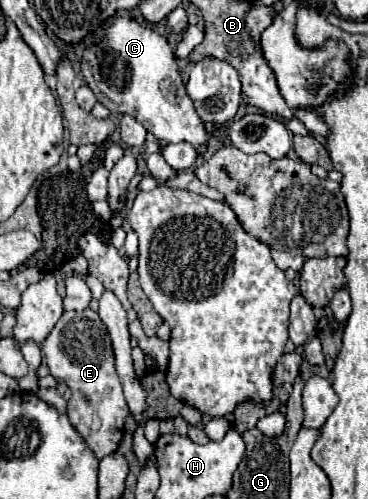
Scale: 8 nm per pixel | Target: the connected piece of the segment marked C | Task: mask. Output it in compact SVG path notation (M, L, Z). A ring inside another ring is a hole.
M116 16L102 44L96 44L84 52L82 72L86 84L96 94L96 98L118 114L130 114L148 132L166 144L190 142L200 154L206 152L206 130L204 122L194 110L190 96L182 84L180 72L176 68L174 52L166 38L152 32L144 22Z

